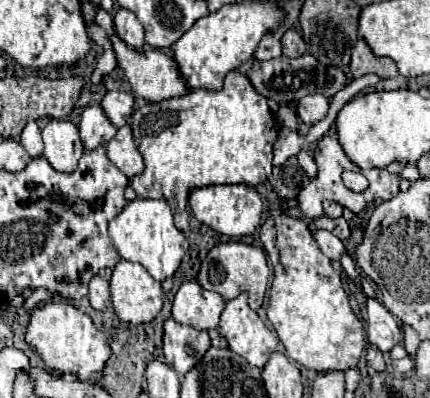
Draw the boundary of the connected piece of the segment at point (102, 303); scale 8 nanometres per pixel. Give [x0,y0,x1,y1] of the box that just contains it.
[87,275,111,311]

